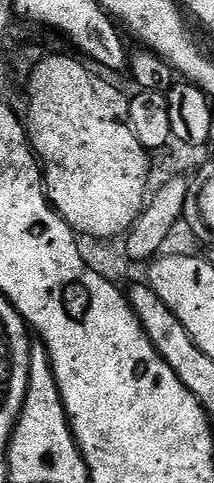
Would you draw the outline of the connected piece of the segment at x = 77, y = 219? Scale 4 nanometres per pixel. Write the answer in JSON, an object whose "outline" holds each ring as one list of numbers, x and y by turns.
{"outline":[[46,55,43,56,41,63,30,74,28,78,28,84,30,84,30,106,27,107,26,113,24,112,26,136,30,142,30,148,34,150,44,166,44,184,46,186,46,195,50,198,50,204,69,223,75,234,101,239,121,238,129,233,134,221,141,216,143,208,147,204,148,192,146,193,146,184,150,181,151,154,142,146,140,139,136,139,136,135,132,135,132,127,128,123,128,107,130,103,127,94,122,94,114,86,114,83,98,78,90,67,86,65,84,67,81,65,83,62,81,60,78,61,73,61,70,57,50,57,50,55]]}

